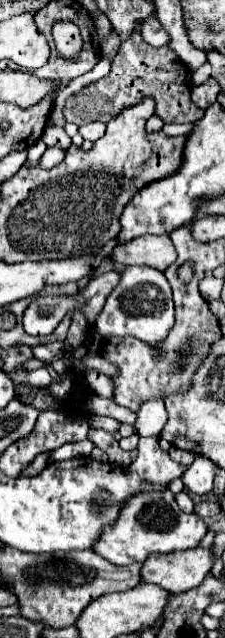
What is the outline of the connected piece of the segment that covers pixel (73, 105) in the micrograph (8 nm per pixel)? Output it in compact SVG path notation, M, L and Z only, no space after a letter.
M142 23L138 24L130 39L121 43L117 57L113 59L111 71L107 77L83 87L79 93L67 99L65 103L65 119L75 125L87 125L93 121L109 123L123 109L141 103L145 97L155 99L155 111L165 123L193 123L203 117L203 109L199 109L191 101L191 83L187 65L175 55L171 49L151 49L141 35Z

